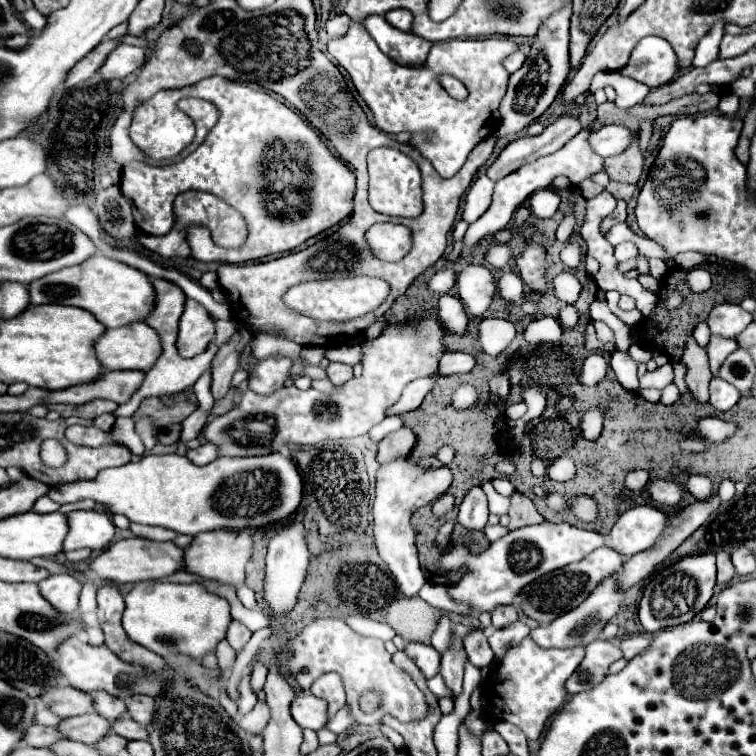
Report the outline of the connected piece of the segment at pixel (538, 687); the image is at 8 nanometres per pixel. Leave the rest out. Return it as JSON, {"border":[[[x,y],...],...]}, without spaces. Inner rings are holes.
{"border":[[[524,638],[520,646],[508,650],[494,678],[490,676],[490,680],[482,684],[484,696],[488,700],[488,716],[516,724],[528,740],[538,740],[546,720],[560,708],[566,698],[564,680],[568,680],[568,676],[578,668],[582,658],[584,646],[568,650],[542,650],[530,638]],[[494,696],[504,704],[494,704]]]}

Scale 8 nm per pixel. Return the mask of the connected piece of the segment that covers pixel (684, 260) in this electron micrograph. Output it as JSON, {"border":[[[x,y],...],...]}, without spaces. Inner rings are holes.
{"border":[[[686,252],[686,254],[678,254],[674,258],[678,262],[678,266],[690,270],[692,266],[700,266],[700,264],[706,264],[706,256],[700,254],[700,252]]]}

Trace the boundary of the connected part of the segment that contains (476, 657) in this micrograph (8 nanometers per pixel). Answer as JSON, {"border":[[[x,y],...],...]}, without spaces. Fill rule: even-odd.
{"border":[[[474,630],[470,636],[466,636],[464,638],[464,648],[468,652],[468,662],[474,664],[476,668],[488,666],[492,662],[492,658],[494,658],[482,630]]]}

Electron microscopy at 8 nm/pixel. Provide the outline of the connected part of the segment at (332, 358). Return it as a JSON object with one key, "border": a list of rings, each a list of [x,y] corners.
{"border":[[[343,344],[327,348],[325,357],[330,362],[346,362],[346,364],[354,366],[354,364],[358,364],[358,362],[362,360],[362,350],[360,350],[360,346],[349,346],[347,344]]]}

